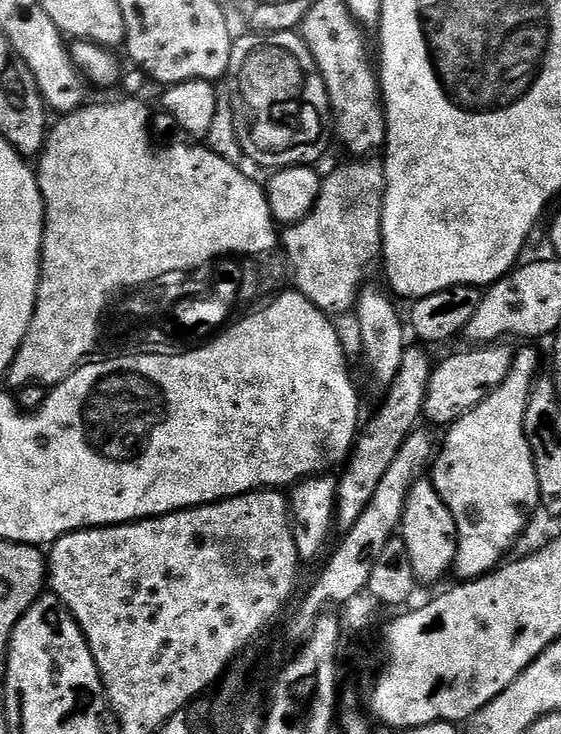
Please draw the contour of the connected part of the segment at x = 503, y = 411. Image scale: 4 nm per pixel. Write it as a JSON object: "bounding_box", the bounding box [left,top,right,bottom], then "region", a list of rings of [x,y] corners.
{"bounding_box":[431,349,541,581],"region":[[[534,349],[517,351],[506,382],[450,425],[444,446],[441,450],[439,447],[431,465],[432,485],[438,490],[442,502],[446,502],[450,514],[454,514],[454,572],[460,575],[461,581],[478,580],[501,567],[503,556],[523,534],[528,516],[540,508],[538,478],[534,474],[530,442],[526,442],[524,419],[532,385],[541,372],[540,356]]]}

